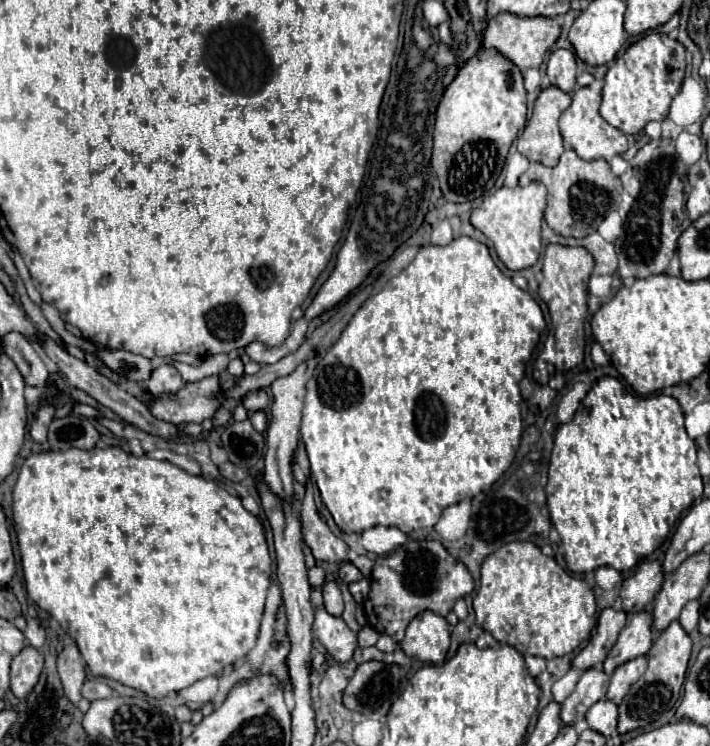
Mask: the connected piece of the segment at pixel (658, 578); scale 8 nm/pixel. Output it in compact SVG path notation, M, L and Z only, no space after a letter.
M661 561L641 563L637 573L625 579L621 585L619 597L623 601L623 611L627 615L633 615L647 609L647 605L651 605L651 601L655 599L657 591L661 591L661 583L663 583Z

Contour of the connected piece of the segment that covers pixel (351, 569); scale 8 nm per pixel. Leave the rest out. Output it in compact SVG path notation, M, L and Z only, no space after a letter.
M343 563L343 567L339 569L339 577L341 577L341 581L345 581L345 583L355 583L355 581L363 579L361 571L359 571L353 563Z

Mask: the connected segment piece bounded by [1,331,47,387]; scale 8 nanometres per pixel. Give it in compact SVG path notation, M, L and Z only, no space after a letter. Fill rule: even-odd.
M7 333L1 337L3 351L13 359L27 385L43 387L47 381L47 367L37 353L37 347L21 333Z

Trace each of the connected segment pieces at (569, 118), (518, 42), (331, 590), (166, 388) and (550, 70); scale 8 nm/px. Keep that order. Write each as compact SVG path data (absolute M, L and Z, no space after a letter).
M594 80L586 87L579 87L573 93L573 101L569 109L561 115L559 119L559 131L563 135L565 147L573 149L581 159L593 161L593 159L605 159L609 161L615 155L623 155L627 151L627 137L613 125L609 125L601 115L599 115L599 105L602 100L603 80Z
M499 13L493 19L489 19L489 25L483 33L483 47L497 49L521 71L527 71L543 63L545 53L555 45L555 41L559 39L559 33L561 33L559 23L551 17L517 17L511 13Z
M329 581L323 585L323 599L325 599L325 609L331 615L341 615L343 613L343 597L335 581Z
M161 365L153 369L149 383L145 383L145 389L149 389L149 393L153 395L169 395L179 391L183 385L185 381L181 379L179 371L173 365Z
M567 49L553 51L547 61L547 77L553 87L571 93L575 89L575 77L577 77L577 63L573 51Z

